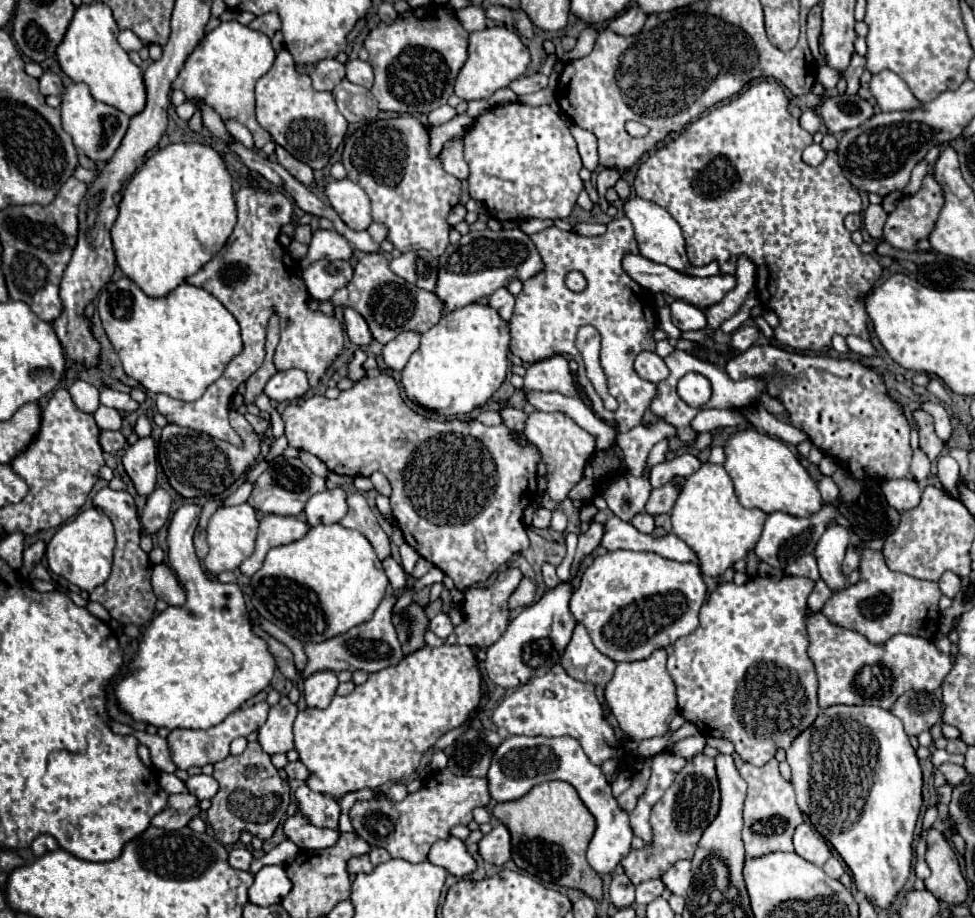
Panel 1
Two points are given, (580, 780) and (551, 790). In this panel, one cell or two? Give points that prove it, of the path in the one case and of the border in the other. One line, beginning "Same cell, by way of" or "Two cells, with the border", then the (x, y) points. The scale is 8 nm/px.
Two cells, with the border (524, 795), (532, 787), (540, 783), (553, 780), (566, 781), (566, 783), (570, 783), (576, 789), (584, 805), (588, 807)

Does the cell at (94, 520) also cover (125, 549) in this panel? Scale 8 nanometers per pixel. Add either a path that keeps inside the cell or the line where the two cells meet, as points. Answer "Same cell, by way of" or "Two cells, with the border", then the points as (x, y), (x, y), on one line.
Two cells, with the border (90, 592), (106, 583), (108, 577), (110, 577), (115, 549), (115, 531), (112, 521), (102, 511), (94, 508)

